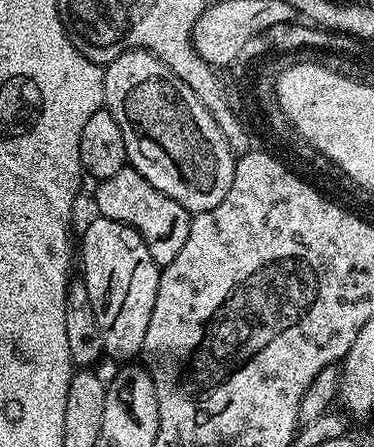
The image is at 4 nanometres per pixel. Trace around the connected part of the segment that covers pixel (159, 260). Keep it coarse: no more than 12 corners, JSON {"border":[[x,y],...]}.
{"border":[[133,167],[100,180],[102,219],[133,227],[160,268],[191,213]]}

